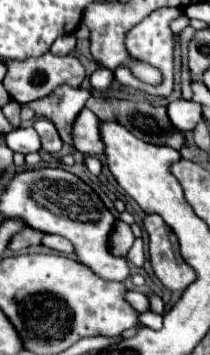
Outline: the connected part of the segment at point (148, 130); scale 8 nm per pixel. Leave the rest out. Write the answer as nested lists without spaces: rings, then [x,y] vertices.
[[[92,95],[86,101],[86,107],[98,117],[98,119],[112,119],[112,121],[120,121],[130,133],[134,133],[136,137],[140,137],[146,143],[152,145],[168,145],[172,149],[182,149],[184,145],[184,135],[176,133],[176,129],[170,125],[168,117],[166,117],[166,107],[154,107],[148,101],[124,101],[124,99],[114,99],[114,97],[96,97]]]

